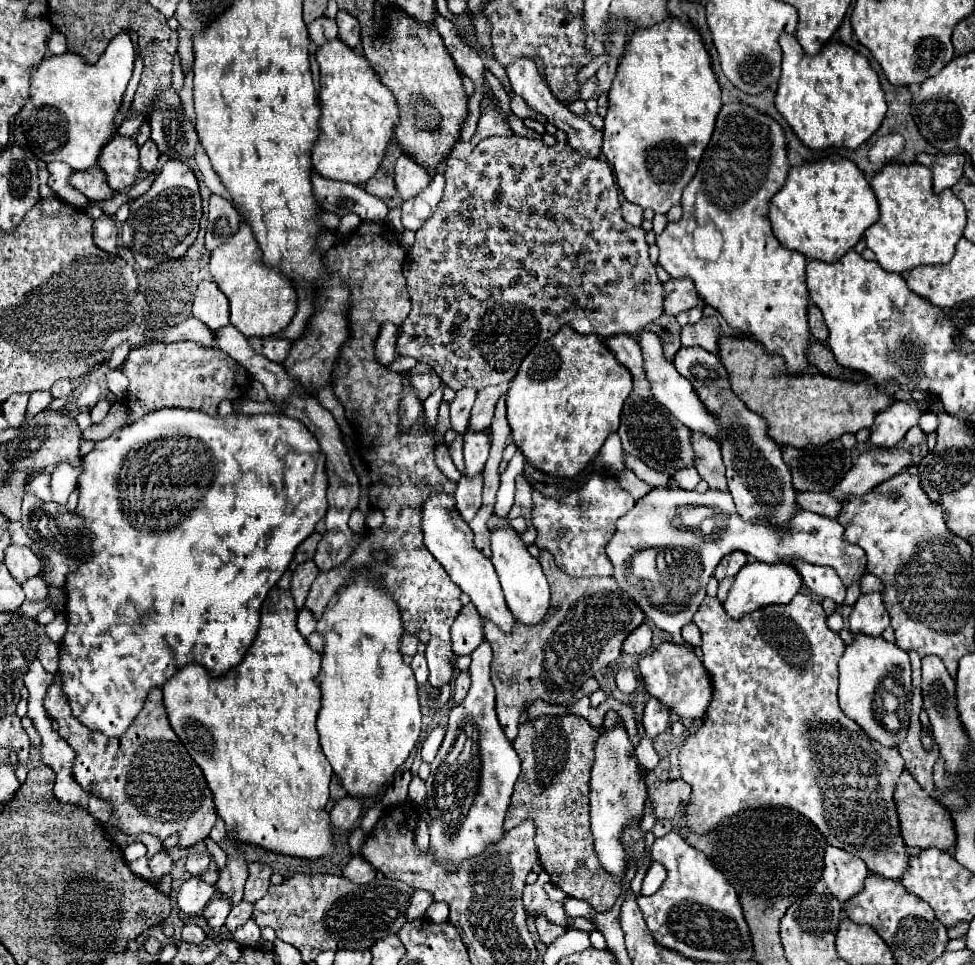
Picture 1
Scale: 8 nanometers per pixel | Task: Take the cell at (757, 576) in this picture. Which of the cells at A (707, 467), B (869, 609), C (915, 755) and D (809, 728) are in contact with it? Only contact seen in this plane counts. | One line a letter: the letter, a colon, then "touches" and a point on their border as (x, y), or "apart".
A: apart
B: apart
C: apart
D: touches (756, 609)

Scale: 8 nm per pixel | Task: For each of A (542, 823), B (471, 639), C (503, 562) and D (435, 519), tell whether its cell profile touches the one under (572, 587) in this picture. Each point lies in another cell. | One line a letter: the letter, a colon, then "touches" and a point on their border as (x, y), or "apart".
A: touches (517, 732)
B: touches (484, 631)
C: touches (550, 598)
D: touches (502, 629)

